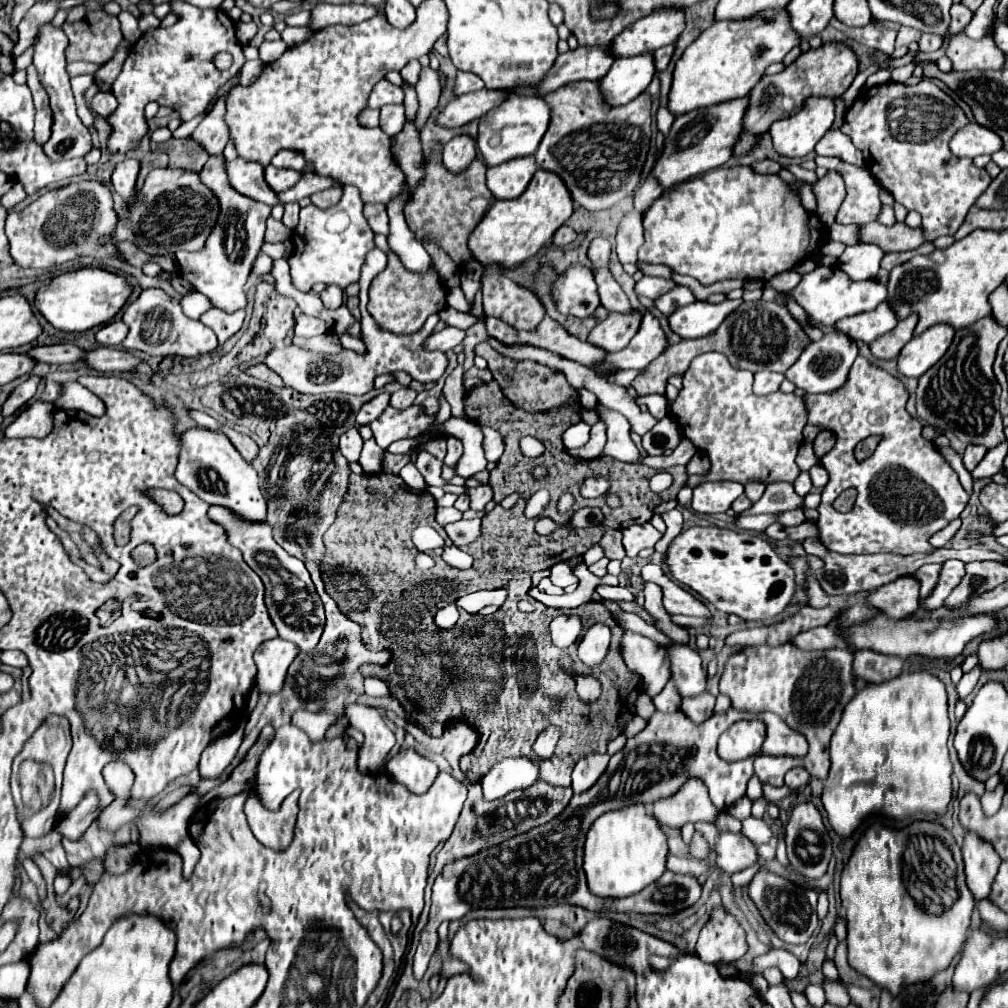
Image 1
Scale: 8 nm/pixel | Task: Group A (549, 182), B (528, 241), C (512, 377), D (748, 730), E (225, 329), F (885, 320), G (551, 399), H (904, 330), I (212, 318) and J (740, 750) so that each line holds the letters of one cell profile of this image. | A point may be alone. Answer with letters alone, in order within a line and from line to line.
A B
C G
D J
E I
F
H

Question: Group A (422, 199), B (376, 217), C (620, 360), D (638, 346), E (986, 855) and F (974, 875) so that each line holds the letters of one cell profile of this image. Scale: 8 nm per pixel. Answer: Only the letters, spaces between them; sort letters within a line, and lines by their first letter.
A
B
C D
E F

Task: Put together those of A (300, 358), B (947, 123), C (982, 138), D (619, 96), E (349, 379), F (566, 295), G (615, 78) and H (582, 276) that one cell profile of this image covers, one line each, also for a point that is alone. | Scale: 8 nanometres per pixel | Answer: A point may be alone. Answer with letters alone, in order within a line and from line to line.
A E
B
C
D G
F H

